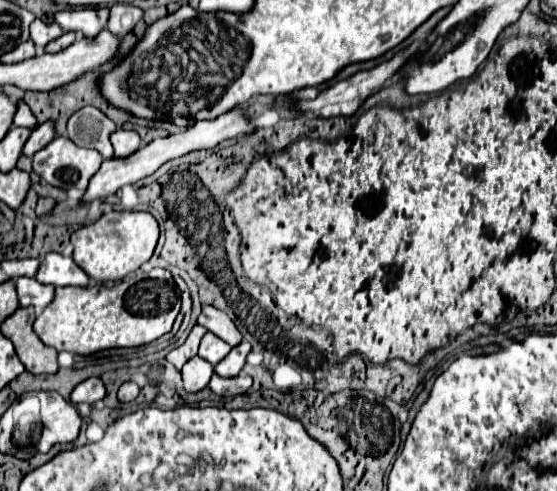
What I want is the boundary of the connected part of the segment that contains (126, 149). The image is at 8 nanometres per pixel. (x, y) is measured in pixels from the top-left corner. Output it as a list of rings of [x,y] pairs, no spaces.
[[[118,129],[114,133],[114,157],[128,157],[134,151],[140,149],[140,137],[136,131],[126,131],[126,129]]]

